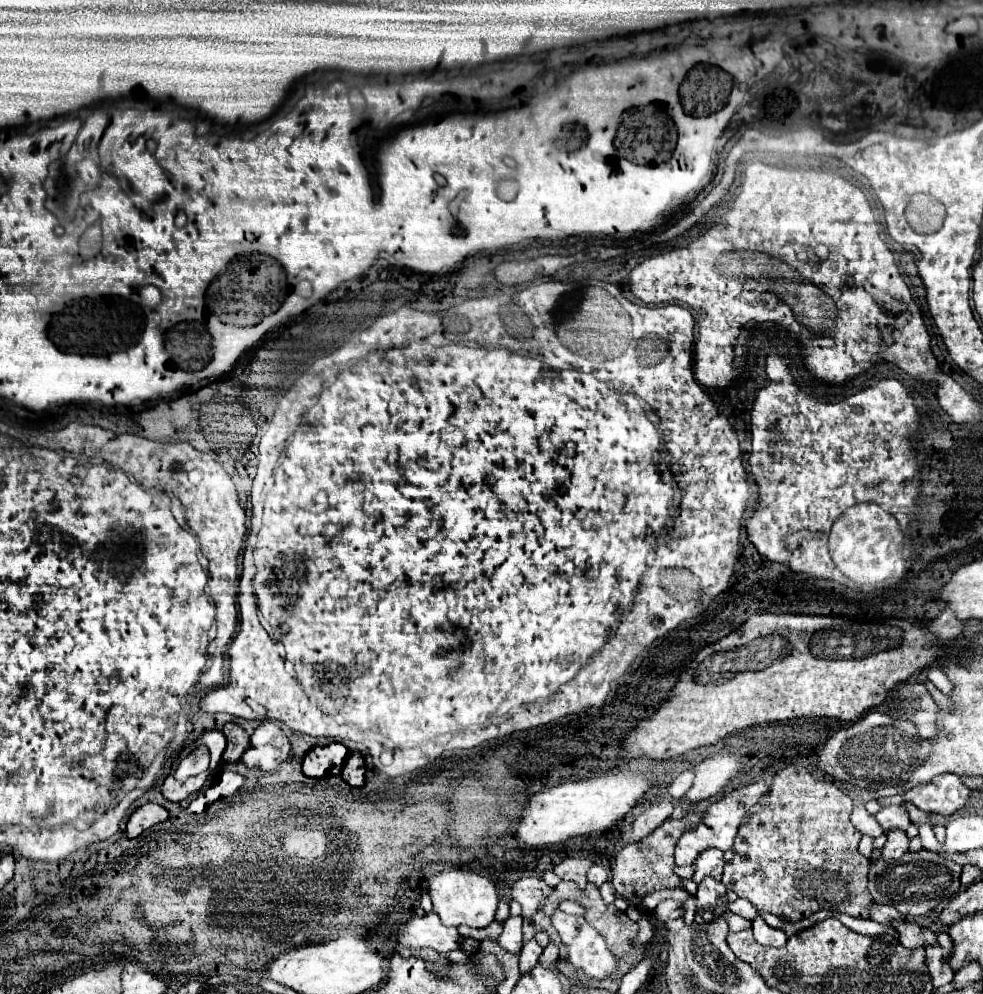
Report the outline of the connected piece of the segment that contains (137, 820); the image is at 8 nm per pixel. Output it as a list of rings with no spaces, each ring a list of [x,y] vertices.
[[[143,804],[141,808],[137,808],[131,814],[131,818],[127,822],[127,832],[125,834],[129,838],[135,838],[143,830],[147,830],[147,828],[159,824],[159,822],[165,822],[167,818],[169,818],[169,812],[163,806],[159,806],[159,804]]]

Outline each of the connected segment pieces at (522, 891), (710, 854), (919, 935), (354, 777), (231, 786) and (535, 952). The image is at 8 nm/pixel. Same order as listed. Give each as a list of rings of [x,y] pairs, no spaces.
[[[521,878],[511,888],[513,900],[517,900],[523,908],[523,918],[533,916],[547,900],[553,888],[545,884],[543,878]]]
[[[709,848],[707,852],[701,852],[695,862],[695,876],[693,880],[699,884],[705,876],[713,876],[717,880],[722,879],[723,874],[723,852]]]
[[[893,922],[893,928],[899,932],[899,942],[907,950],[937,946],[935,934],[931,930],[927,930],[927,928],[921,928],[921,926],[909,924],[909,922]]]
[[[351,752],[345,760],[341,778],[349,784],[349,786],[363,786],[365,784],[365,758],[361,752]]]
[[[225,771],[217,785],[220,796],[227,797],[233,795],[243,786],[244,782],[244,778],[237,772]]]
[[[529,940],[529,942],[523,944],[521,956],[519,956],[519,970],[521,970],[521,974],[527,974],[529,970],[535,968],[541,952],[543,952],[543,948],[535,940]]]

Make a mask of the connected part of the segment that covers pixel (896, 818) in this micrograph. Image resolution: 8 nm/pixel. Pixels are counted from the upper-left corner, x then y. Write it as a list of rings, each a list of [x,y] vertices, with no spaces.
[[[905,804],[901,806],[887,806],[887,808],[881,808],[877,814],[875,814],[875,820],[881,824],[881,828],[885,832],[889,830],[907,830],[911,820],[909,820],[909,812],[905,808]]]

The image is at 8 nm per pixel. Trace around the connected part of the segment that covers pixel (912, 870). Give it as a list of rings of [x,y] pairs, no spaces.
[[[907,852],[899,860],[887,862],[883,858],[875,860],[869,868],[869,892],[877,904],[889,904],[905,916],[923,916],[937,908],[941,902],[951,900],[959,890],[961,866],[953,860],[931,852]]]

